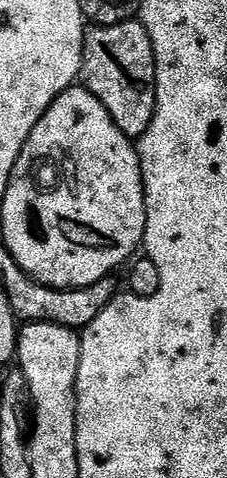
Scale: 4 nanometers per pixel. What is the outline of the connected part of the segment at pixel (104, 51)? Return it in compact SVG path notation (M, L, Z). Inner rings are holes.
M141 20L125 21L119 25L100 25L87 28L86 38L82 44L82 71L81 84L92 95L104 103L108 115L124 131L124 135L131 139L140 139L148 131L152 123L152 115L156 111L156 59L152 51L152 39L148 39L148 31L143 27Z

